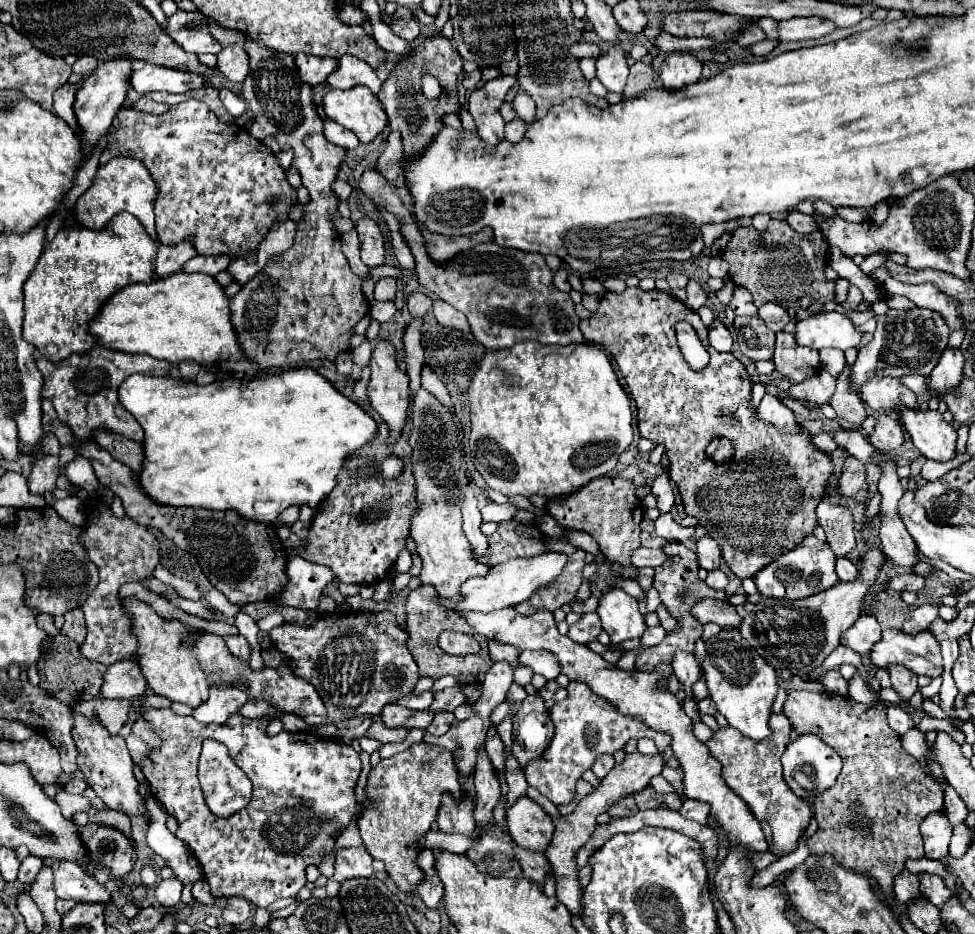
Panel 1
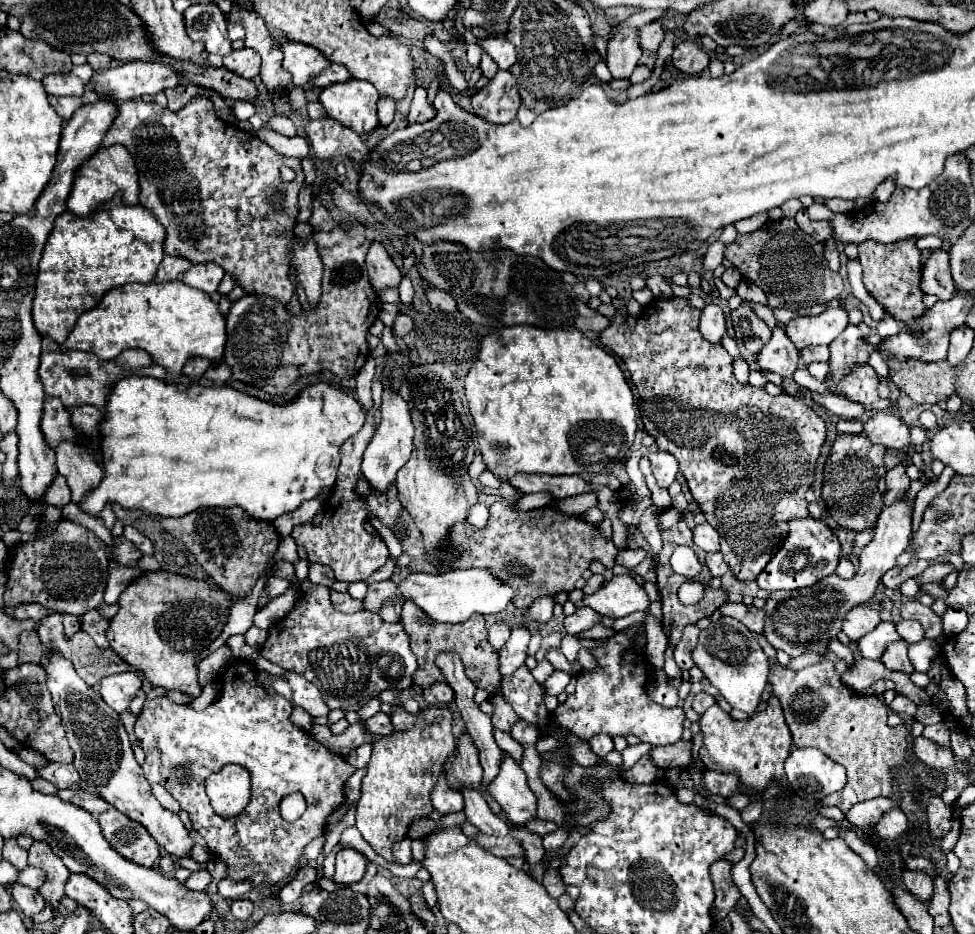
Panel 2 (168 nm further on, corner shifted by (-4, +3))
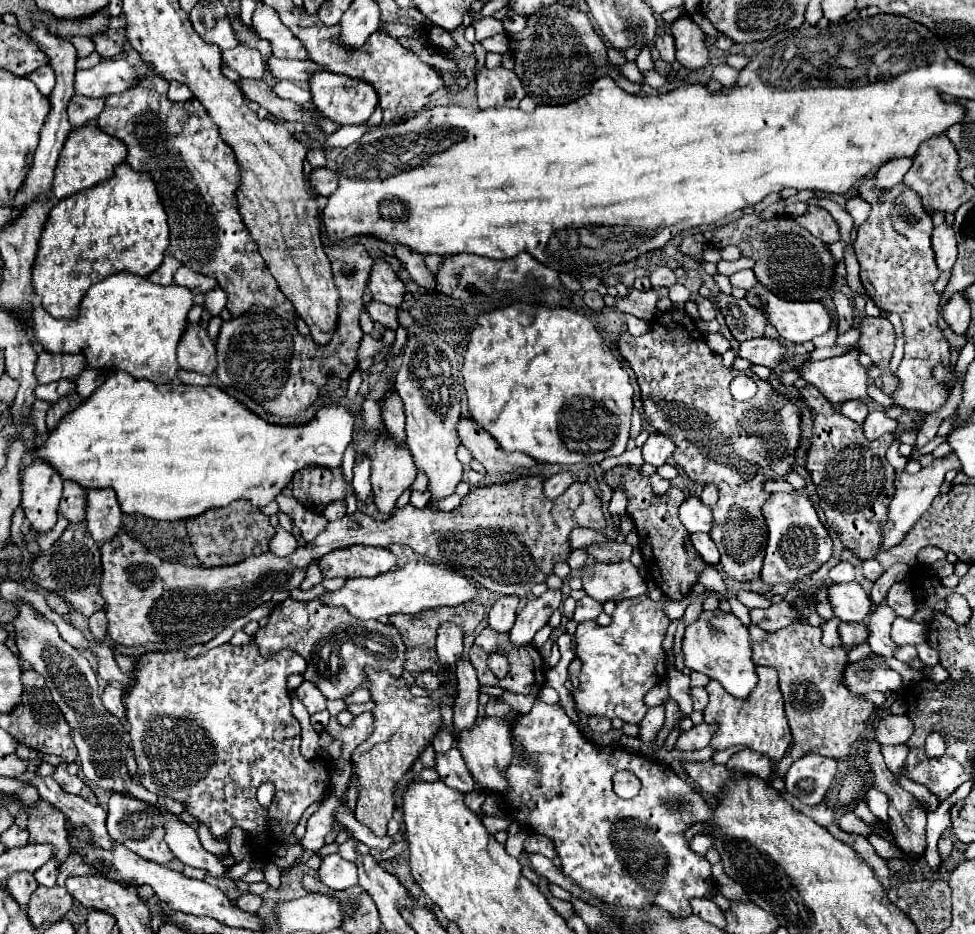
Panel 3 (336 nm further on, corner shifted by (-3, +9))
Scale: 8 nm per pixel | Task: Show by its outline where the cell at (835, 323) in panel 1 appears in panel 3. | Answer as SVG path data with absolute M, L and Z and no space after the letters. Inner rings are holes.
M757 282L753 288L749 288L745 292L745 298L751 306L755 306L757 310L761 310L763 306L763 312L767 314L767 322L773 324L779 332L779 336L787 342L793 342L793 344L803 344L803 342L809 342L813 340L815 336L821 336L829 330L831 326L831 318L827 314L827 310L823 308L821 302L791 302L791 300L783 300L779 298L777 294L773 294L765 284Z

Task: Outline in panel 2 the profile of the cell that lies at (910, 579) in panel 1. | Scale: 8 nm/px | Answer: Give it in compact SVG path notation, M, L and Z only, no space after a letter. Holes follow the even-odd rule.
M932 564L924 570L924 574L916 576L916 584L926 584L926 582L942 582L950 572L954 570L952 564Z

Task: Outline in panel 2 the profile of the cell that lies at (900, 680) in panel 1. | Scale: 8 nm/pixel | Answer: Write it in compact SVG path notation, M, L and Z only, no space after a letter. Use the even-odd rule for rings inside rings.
M898 640L898 642L890 644L880 660L888 670L904 672L904 674L912 674L914 672L914 666L912 666L912 662L908 658L908 644L904 640Z

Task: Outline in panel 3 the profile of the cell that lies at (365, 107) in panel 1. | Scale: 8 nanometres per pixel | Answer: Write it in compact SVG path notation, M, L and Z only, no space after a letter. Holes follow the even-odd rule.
M327 70L315 72L315 76L311 76L309 92L311 92L311 102L313 102L315 110L341 126L365 124L377 106L377 96L375 96L375 90L371 88L371 84L367 84L363 80L351 80L349 76L333 74Z

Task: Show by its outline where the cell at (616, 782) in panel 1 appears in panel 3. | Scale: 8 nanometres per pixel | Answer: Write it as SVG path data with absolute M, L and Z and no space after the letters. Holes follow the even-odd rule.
M701 722L699 726L693 726L689 732L683 732L677 742L675 742L675 750L701 750L705 746L709 746L711 738L715 734L715 726Z

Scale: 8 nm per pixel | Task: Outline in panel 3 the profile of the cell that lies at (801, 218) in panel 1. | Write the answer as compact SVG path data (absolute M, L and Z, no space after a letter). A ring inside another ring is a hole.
M809 202L807 204L807 210L803 216L797 218L797 222L807 228L815 238L823 240L825 244L833 244L833 242L839 242L841 240L841 234L839 234L839 224L833 220L833 216L819 208L817 204Z

